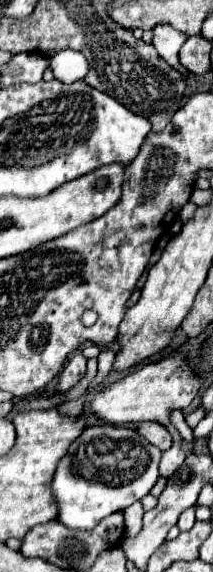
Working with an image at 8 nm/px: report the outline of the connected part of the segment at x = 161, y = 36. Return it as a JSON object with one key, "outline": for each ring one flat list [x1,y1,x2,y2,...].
{"outline":[[157,25,153,29,153,45,157,49,157,53,171,65,175,67,184,77,188,76,188,71,180,64,179,49,185,43,187,35,181,35,181,31,169,27,169,25]]}

